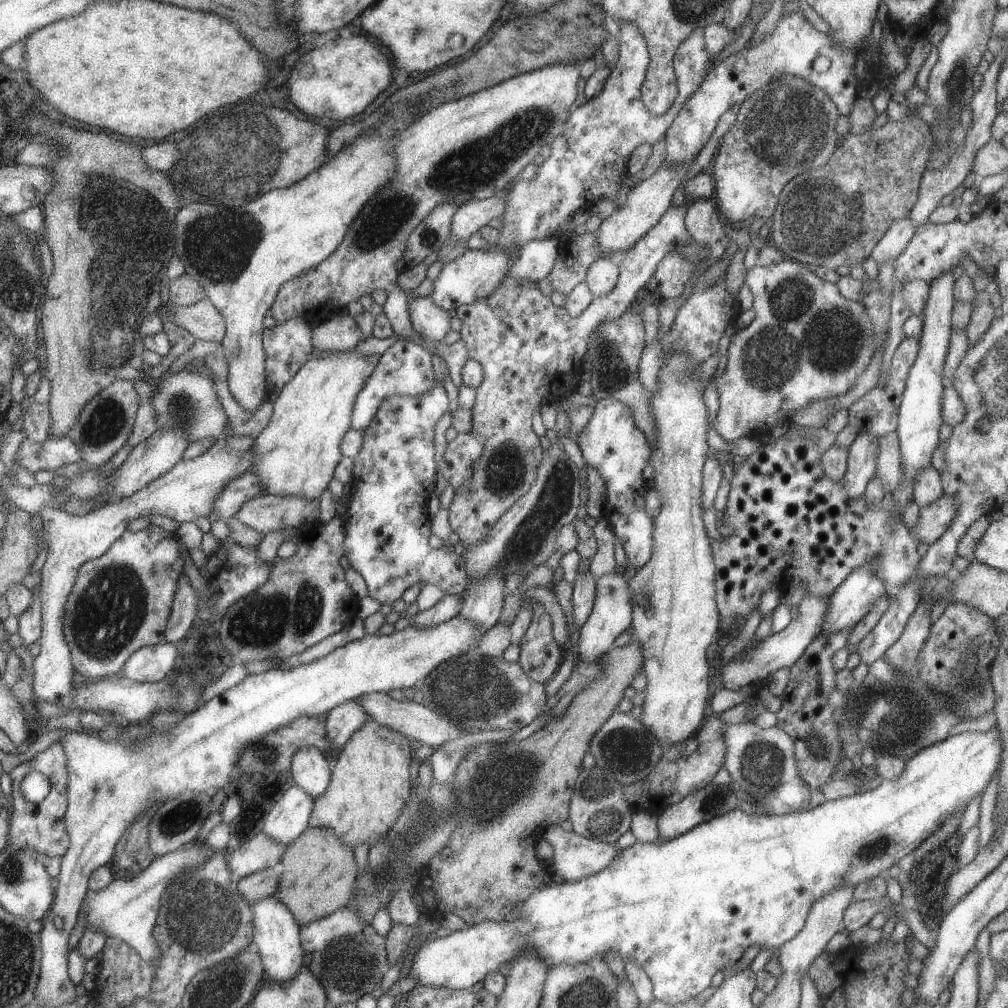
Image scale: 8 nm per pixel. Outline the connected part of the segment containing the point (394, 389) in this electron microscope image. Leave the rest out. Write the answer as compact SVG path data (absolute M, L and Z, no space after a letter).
M406 338L397 339L384 353L379 355L376 366L371 368L363 388L353 403L350 428L363 431L373 420L381 400L388 396L419 396L433 388L434 374L431 364L431 353L417 343Z

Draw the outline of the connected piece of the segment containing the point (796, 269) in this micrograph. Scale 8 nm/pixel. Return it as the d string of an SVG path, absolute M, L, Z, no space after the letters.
M784 258L783 262L779 262L779 264L775 264L775 266L770 266L769 268L754 265L746 272L744 284L749 286L752 294L754 319L748 327L736 329L734 334L730 336L724 371L716 378L713 376L713 380L711 381L714 383L718 395L718 410L715 418L713 418L712 428L727 443L735 442L735 440L739 440L739 438L743 438L743 436L757 437L761 436L761 434L769 434L770 429L772 429L779 420L785 419L790 421L789 414L794 413L795 410L799 410L799 408L805 408L811 400L829 400L829 398L835 398L835 396L845 394L845 392L855 384L855 380L863 374L863 370L867 368L873 355L871 334L873 334L874 328L872 320L867 318L863 306L861 306L858 301L843 298L834 284L817 277L808 265L787 258Z

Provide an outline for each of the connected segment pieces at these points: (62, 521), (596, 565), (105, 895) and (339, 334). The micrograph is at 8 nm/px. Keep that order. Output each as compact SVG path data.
M225 438L217 439L211 447L201 455L179 460L171 470L163 476L149 482L139 492L131 494L129 498L123 498L113 504L105 504L93 512L83 516L70 515L56 508L43 508L40 518L42 520L43 534L49 544L46 550L46 559L40 568L39 598L41 598L42 629L37 642L40 652L33 657L32 688L34 697L45 702L57 704L61 708L71 706L71 688L73 688L73 665L69 649L63 640L63 615L67 596L73 588L77 569L86 560L101 556L114 540L117 540L127 524L138 516L160 514L176 520L179 523L194 522L199 516L208 516L212 512L213 502L217 500L217 494L221 488L245 474L251 472L253 464L253 450L245 450L241 454L231 452L225 444Z
M603 516L596 518L596 524L593 526L593 536L596 540L596 552L590 558L588 566L593 578L609 574L615 570L615 558L613 557L613 544L615 544L615 535L613 531L607 528L608 522Z
M196 842L193 848L177 849L163 856L154 857L133 878L113 879L101 890L88 890L82 902L83 908L87 910L83 918L85 927L99 928L105 936L122 940L137 952L141 960L155 964L161 958L161 945L153 931L161 892L175 876L179 876L179 872L187 868L195 868L195 864L203 864L203 860L207 860L207 855L210 854L210 849L206 848L203 843Z
M338 312L311 329L312 348L322 352L345 352L355 348L363 340L361 329L353 322L353 318L350 315L340 315Z

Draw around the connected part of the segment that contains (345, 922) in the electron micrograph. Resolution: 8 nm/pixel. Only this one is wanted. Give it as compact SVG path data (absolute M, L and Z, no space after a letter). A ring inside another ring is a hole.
M340 908L325 918L300 927L299 940L303 950L303 964L319 978L327 995L327 1002L339 1006L355 1002L363 994L373 993L381 977L391 966L388 963L384 938L370 924L363 924L357 912Z

